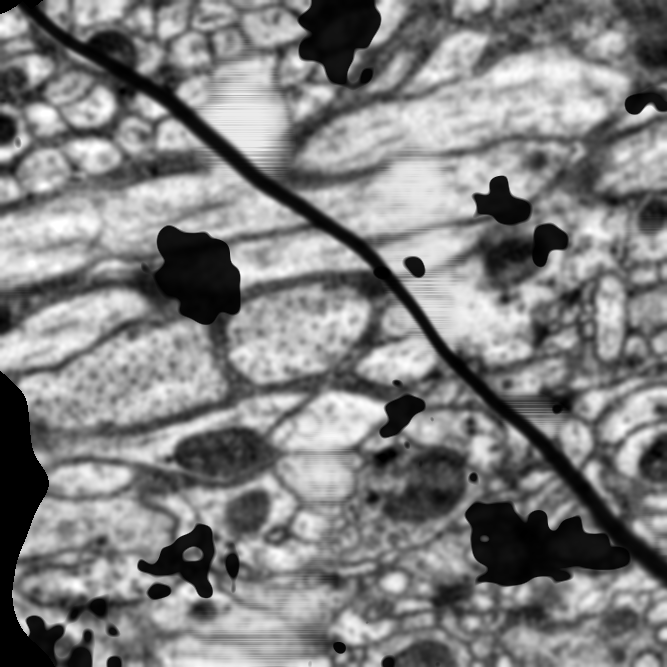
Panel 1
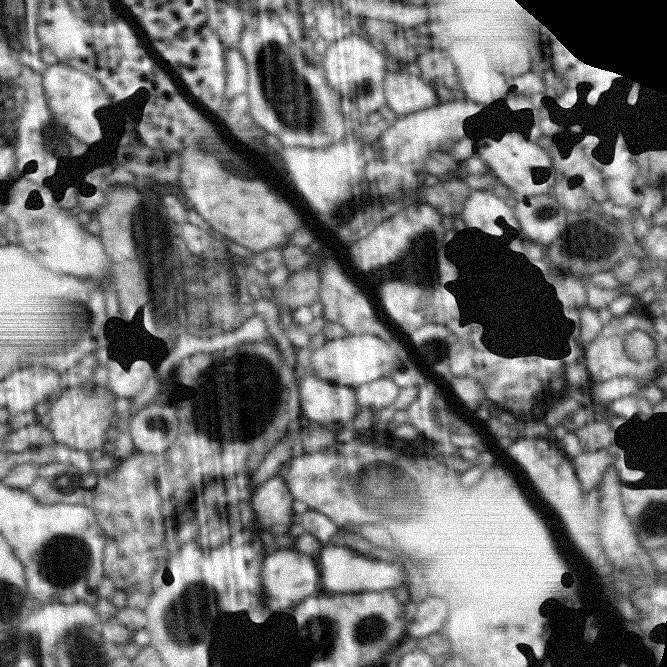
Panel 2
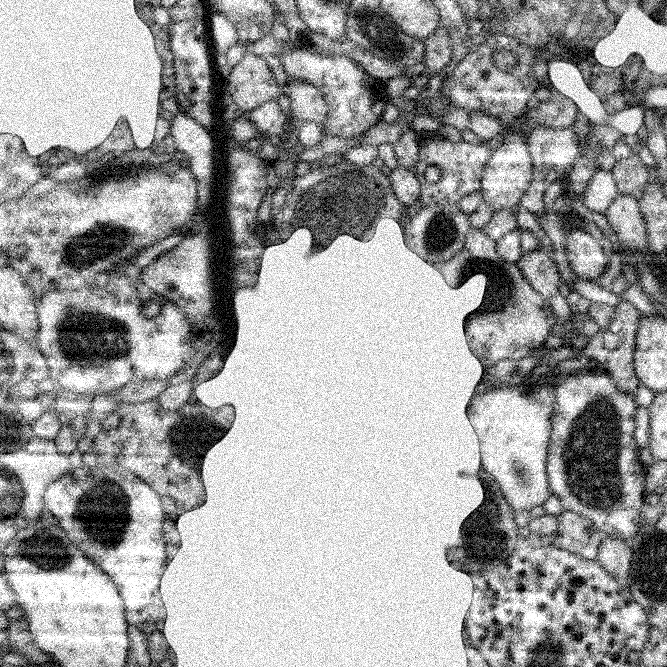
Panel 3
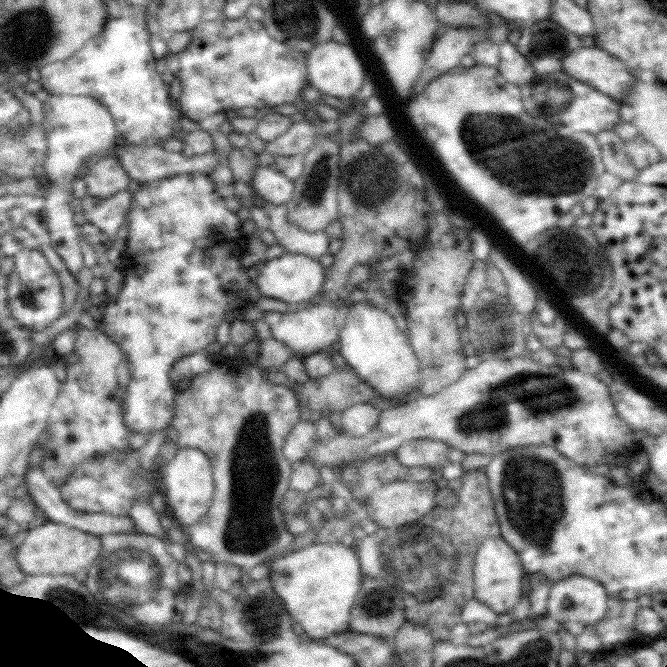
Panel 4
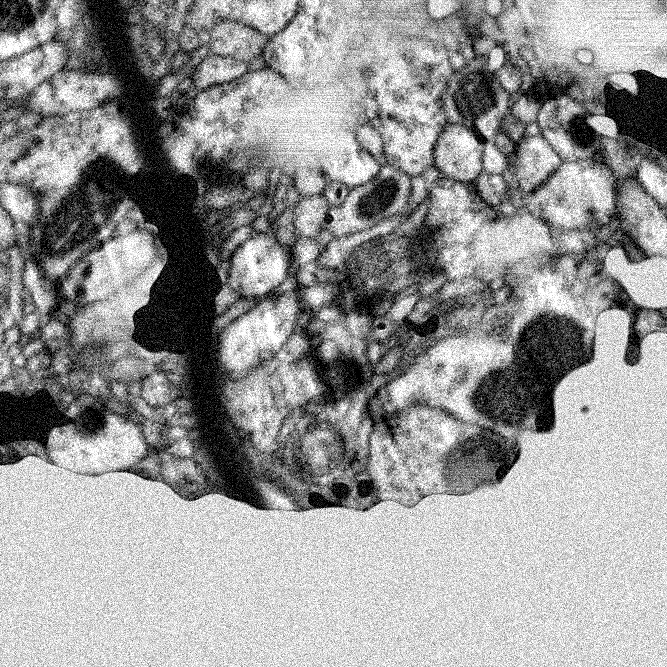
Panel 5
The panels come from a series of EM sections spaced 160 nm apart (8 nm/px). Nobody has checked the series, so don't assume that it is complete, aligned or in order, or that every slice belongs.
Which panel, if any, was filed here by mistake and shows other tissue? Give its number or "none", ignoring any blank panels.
1

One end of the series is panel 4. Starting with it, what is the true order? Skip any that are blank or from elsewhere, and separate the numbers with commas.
4, 5, 2, 3

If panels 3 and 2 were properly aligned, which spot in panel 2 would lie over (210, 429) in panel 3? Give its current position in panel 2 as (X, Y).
(173, 485)

